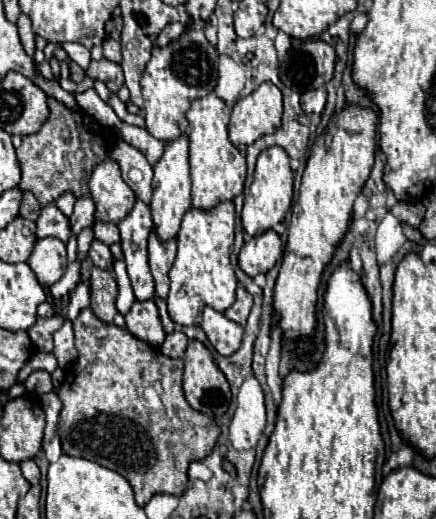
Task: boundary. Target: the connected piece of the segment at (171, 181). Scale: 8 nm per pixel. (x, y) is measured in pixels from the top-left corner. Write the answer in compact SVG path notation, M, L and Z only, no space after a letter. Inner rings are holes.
M182 135L166 143L166 151L162 159L154 165L154 179L152 179L152 221L160 241L170 241L178 235L180 221L184 213L190 209L190 167L188 167L188 139Z

